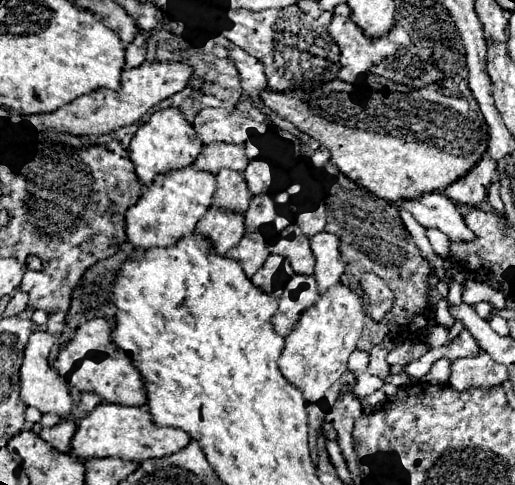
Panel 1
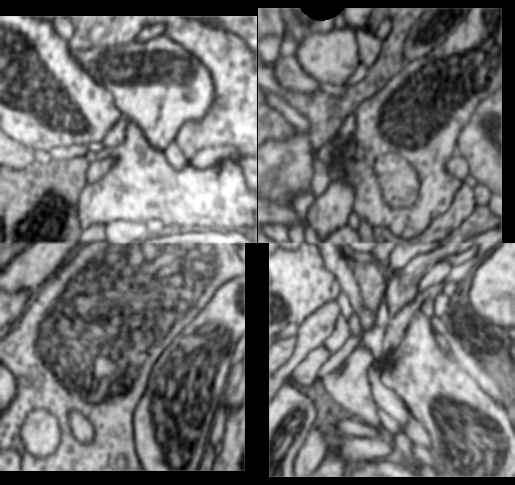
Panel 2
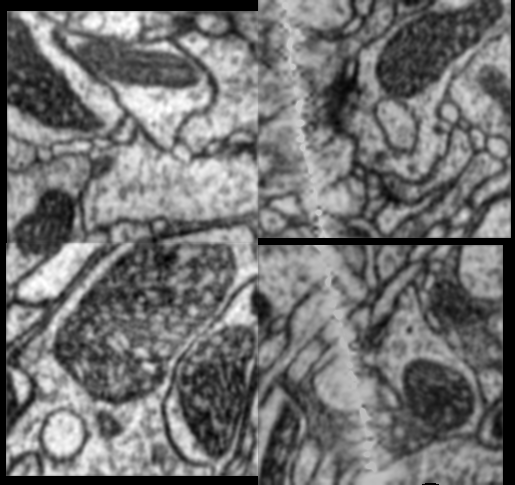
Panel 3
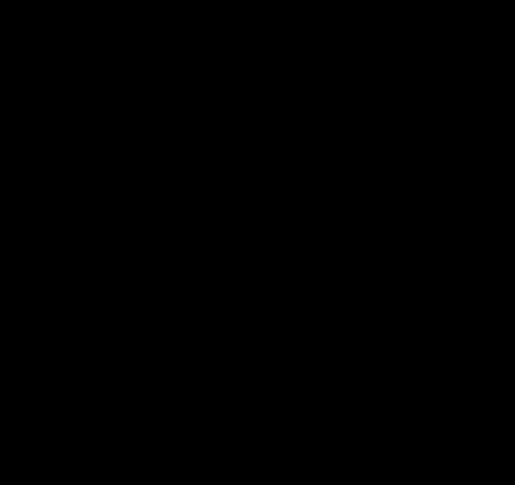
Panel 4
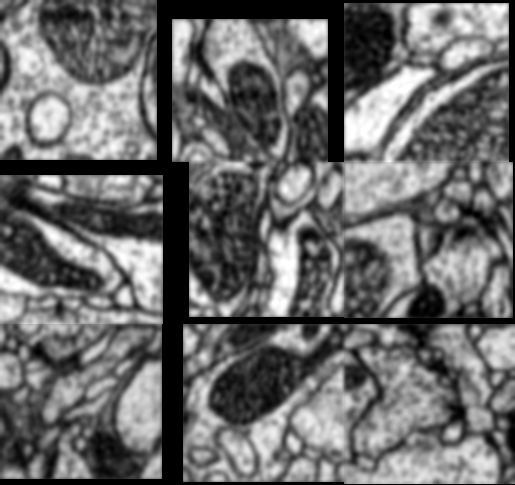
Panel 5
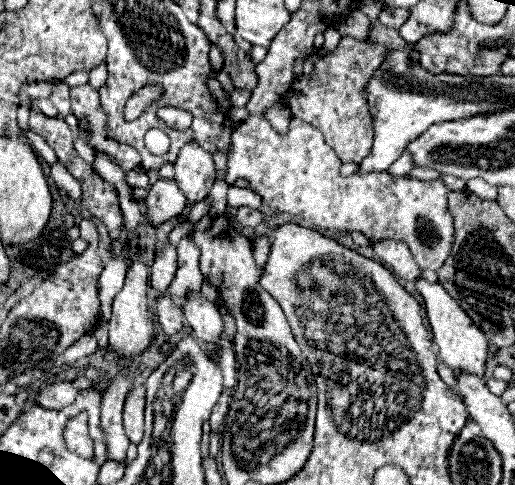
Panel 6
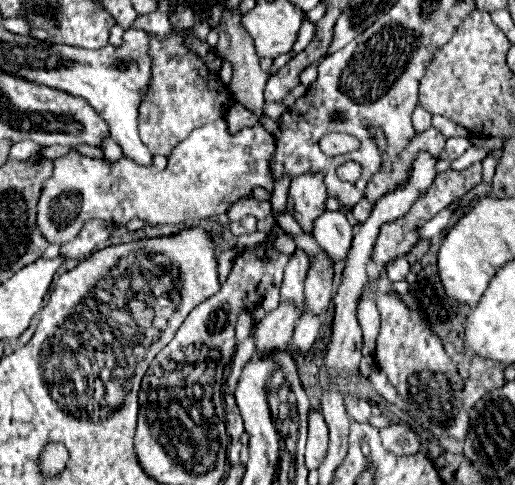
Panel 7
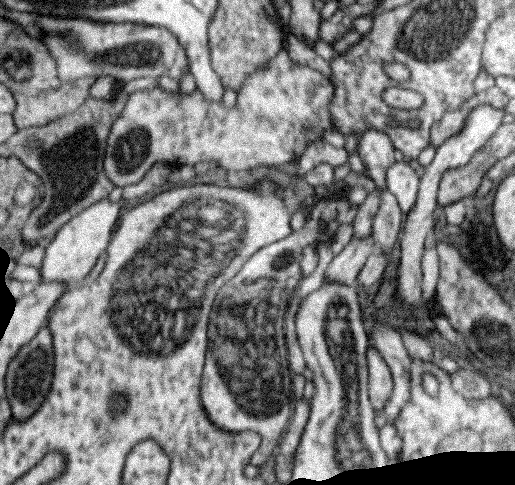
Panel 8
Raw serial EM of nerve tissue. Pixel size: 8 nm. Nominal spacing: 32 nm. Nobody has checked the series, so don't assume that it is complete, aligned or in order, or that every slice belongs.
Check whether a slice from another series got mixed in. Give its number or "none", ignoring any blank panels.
1

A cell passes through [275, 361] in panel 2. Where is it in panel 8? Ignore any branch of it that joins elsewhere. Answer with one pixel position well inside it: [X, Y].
[345, 266]

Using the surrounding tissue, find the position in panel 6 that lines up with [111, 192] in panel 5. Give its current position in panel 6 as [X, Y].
[453, 62]

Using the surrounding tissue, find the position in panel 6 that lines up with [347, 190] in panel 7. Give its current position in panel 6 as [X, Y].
[155, 161]

